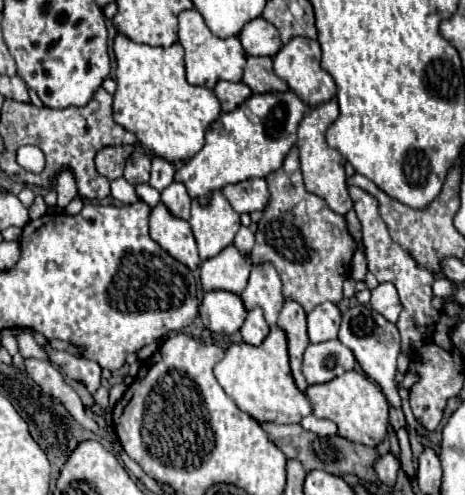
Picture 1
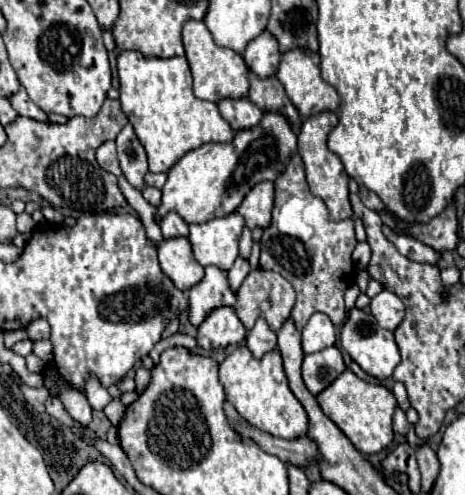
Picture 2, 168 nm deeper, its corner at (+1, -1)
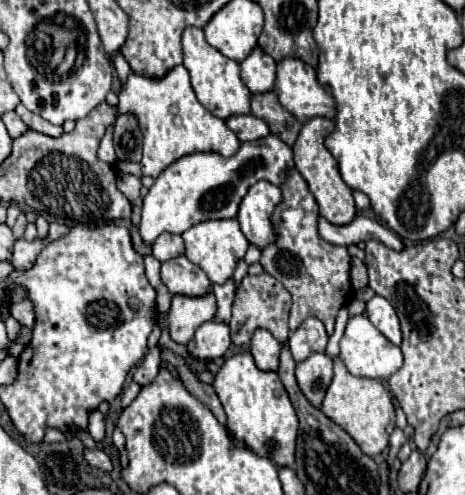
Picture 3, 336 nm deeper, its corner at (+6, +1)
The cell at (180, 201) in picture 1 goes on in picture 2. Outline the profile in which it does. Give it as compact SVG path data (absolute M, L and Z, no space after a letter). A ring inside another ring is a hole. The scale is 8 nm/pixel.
M173 211L161 221L161 231L165 239L173 239L173 237L187 237L189 235L189 225L179 217L173 215Z

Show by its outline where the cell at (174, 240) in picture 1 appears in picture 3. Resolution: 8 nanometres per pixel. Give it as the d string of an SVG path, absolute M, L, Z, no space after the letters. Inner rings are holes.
M186 255L164 261L160 275L162 275L162 283L168 287L172 295L198 297L198 295L206 295L212 287L206 273L198 265L188 261Z

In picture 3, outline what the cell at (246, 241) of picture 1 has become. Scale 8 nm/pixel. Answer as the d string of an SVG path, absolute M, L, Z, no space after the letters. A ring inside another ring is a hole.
M228 279L224 285L214 285L212 287L214 295L216 295L216 303L218 303L218 313L216 313L216 321L230 321L230 311L232 311L232 299L234 299L234 279Z

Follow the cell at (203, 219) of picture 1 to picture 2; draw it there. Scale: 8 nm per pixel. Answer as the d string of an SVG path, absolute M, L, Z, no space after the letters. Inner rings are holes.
M239 213L211 219L209 223L189 225L189 243L195 259L207 267L215 265L221 271L229 271L237 259L239 237L245 221Z

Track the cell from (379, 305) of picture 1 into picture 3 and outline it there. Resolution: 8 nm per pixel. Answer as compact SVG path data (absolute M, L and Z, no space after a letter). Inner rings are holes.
M374 295L368 303L366 303L366 315L372 321L372 325L384 335L388 337L394 345L402 343L402 333L400 333L400 319L396 317L396 309L390 305L388 299Z

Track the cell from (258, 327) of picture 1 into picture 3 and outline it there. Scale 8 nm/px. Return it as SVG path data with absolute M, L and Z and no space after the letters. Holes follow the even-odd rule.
M256 329L250 341L250 353L262 371L278 369L280 343L272 337L272 333L268 333L268 329Z

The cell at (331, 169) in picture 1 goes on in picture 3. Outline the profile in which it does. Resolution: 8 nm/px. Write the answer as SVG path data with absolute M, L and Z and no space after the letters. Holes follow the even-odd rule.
M326 117L308 119L308 123L304 123L304 127L292 147L294 149L294 163L296 163L296 169L300 171L300 175L304 177L304 181L308 183L308 189L314 195L316 203L320 205L320 215L326 217L334 225L346 225L356 215L356 205L352 199L352 189L342 181L342 177L338 173L336 159L324 147L324 139L332 131L334 131L332 119L326 119Z

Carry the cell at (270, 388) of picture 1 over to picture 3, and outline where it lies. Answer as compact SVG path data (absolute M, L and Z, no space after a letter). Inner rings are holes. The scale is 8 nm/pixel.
M242 351L224 361L216 373L214 391L224 405L228 429L234 439L242 439L254 453L272 459L276 465L290 467L294 463L298 417L276 371L258 369L252 355Z

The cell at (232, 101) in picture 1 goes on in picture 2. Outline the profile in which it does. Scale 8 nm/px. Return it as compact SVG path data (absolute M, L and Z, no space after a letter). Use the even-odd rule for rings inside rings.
M223 99L219 103L219 111L223 115L223 119L235 129L235 131L245 131L245 129L253 129L259 125L263 111L253 105L249 99Z

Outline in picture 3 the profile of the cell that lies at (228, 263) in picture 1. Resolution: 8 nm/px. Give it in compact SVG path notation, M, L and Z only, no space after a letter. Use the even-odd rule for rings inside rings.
M212 291L202 297L174 295L172 307L168 311L168 329L172 339L176 343L186 345L202 323L214 319L216 311L218 307L216 307L216 297Z

